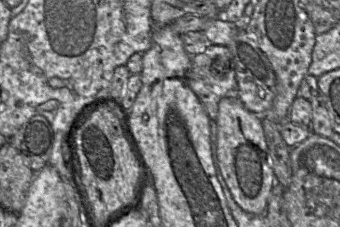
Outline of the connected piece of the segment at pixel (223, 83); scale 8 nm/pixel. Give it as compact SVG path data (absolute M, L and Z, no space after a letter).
M210 45L203 53L193 56L186 79L213 121L217 119L222 98L239 98L232 54L227 46Z

